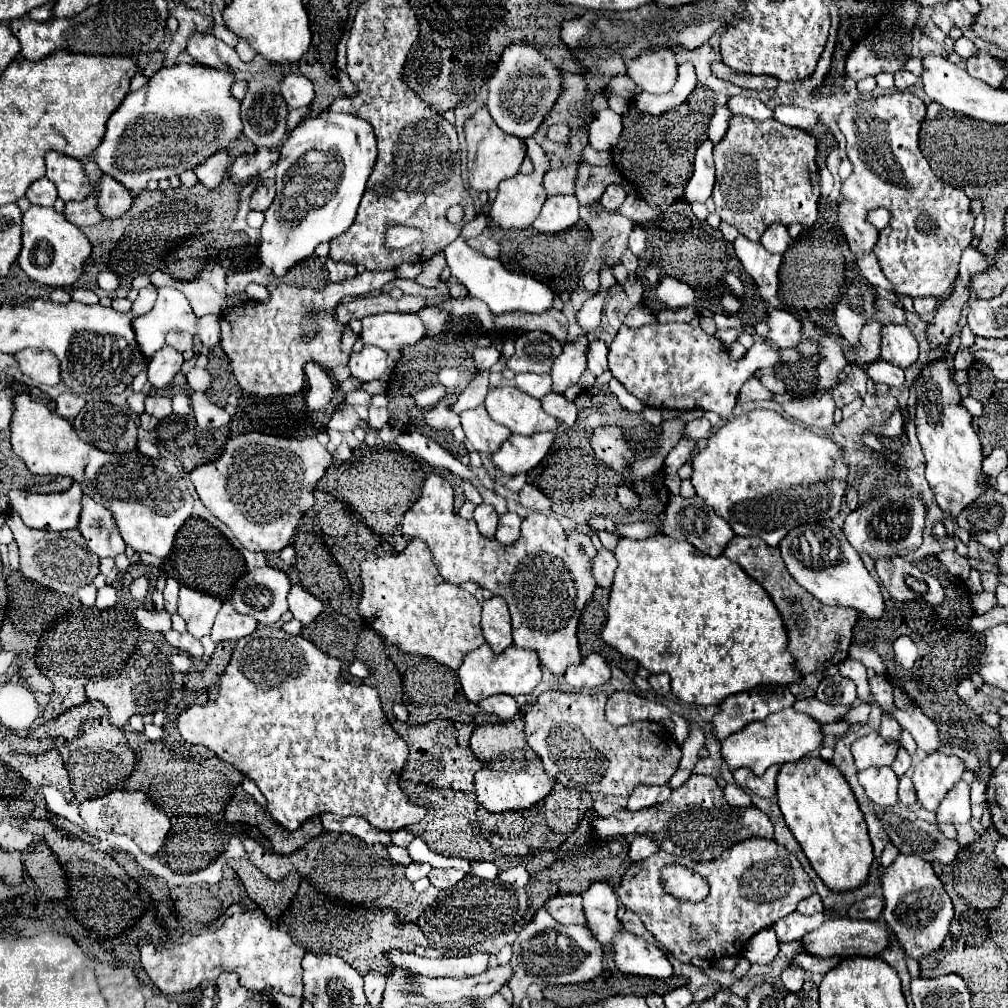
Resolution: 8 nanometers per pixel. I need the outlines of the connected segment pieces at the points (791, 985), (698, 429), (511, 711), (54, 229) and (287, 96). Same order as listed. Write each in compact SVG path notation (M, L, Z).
M787 965L785 971L781 973L781 981L783 981L785 989L791 991L791 993L797 993L801 989L803 977L805 977L805 971L799 969L799 967L795 967L795 965Z
M699 419L699 421L693 421L689 423L689 429L685 429L683 433L683 439L689 439L689 441L699 441L703 437L707 437L711 425L707 419Z
M495 695L495 697L487 697L483 701L477 703L483 711L497 715L501 721L513 721L515 715L519 713L519 705L515 701L515 697L511 695Z
M31 205L23 213L23 249L17 261L33 281L51 287L71 287L85 273L91 251L93 245L87 235L53 207Z
M287 73L279 87L281 87L283 99L287 101L289 111L311 105L313 95L315 95L313 93L313 83L301 73Z

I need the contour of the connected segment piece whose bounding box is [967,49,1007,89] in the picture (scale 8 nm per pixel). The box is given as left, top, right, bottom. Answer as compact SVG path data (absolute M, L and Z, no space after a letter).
M983 49L977 51L977 55L969 57L967 59L967 73L975 79L981 79L983 83L991 85L991 87L999 87L1005 77L1007 77L1007 71Z

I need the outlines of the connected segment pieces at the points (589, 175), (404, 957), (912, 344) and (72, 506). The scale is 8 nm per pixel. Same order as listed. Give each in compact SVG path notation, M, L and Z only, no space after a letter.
M579 163L577 167L577 181L575 181L575 197L581 205L589 205L597 201L603 189L609 183L621 183L621 173L615 171L613 165L607 167L593 167L589 163Z
M393 949L387 953L387 961L391 963L391 973L397 969L407 969L415 975L427 975L427 977L475 977L487 969L489 957L485 953L475 953L467 957L441 957L441 959L425 959L417 957L415 953L403 953L399 949Z
M885 325L883 327L883 341L881 341L881 357L891 365L901 369L911 367L917 357L917 339L905 325Z
M73 483L69 491L65 493L55 493L55 495L33 495L29 491L9 491L9 503L11 511L19 513L21 521L31 527L31 529L45 529L45 531L65 531L65 529L75 529L79 521L79 509L81 509L81 485Z

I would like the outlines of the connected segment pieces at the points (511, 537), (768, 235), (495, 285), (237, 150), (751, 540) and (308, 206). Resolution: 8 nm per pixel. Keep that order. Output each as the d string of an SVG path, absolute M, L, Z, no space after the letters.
M503 513L499 515L499 527L497 527L497 533L495 533L495 539L499 543L515 543L519 539L519 525L521 525L521 517L517 513Z
M771 225L765 229L761 235L759 243L769 251L769 253L785 253L787 247L791 245L791 237L787 233L787 227L783 225Z
M461 237L455 243L447 245L443 253L447 259L447 267L451 269L451 275L469 289L471 297L485 301L493 315L501 315L507 311L523 311L535 315L553 307L555 293L551 287L529 275L507 271L497 259L489 259L483 253L475 253L469 245L465 245L465 239Z
M239 137L239 139L233 143L233 147L229 149L229 155L239 157L239 155L243 155L243 153L253 153L253 151L255 151L253 143L251 143L251 141L247 141L245 137Z
M737 535L733 537L733 541L727 545L723 553L729 561L741 565L741 569L751 579L755 579L775 603L783 619L787 637L789 637L787 651L793 655L795 669L799 675L825 671L831 665L841 665L849 657L853 629L859 619L859 613L855 609L847 609L847 607L831 609L819 603L811 593L807 593L807 589L803 589L795 579L791 579L785 567L785 561L781 559L779 549L771 549L765 541L759 541L759 537L739 537Z
M321 113L317 117L307 117L295 131L291 131L289 139L283 143L281 157L277 161L277 195L271 207L265 211L265 221L261 225L261 267L267 267L275 277L281 279L297 263L309 259L319 243L329 243L331 239L343 235L355 221L365 183L375 165L375 157L375 133L371 125L359 117L341 113Z

